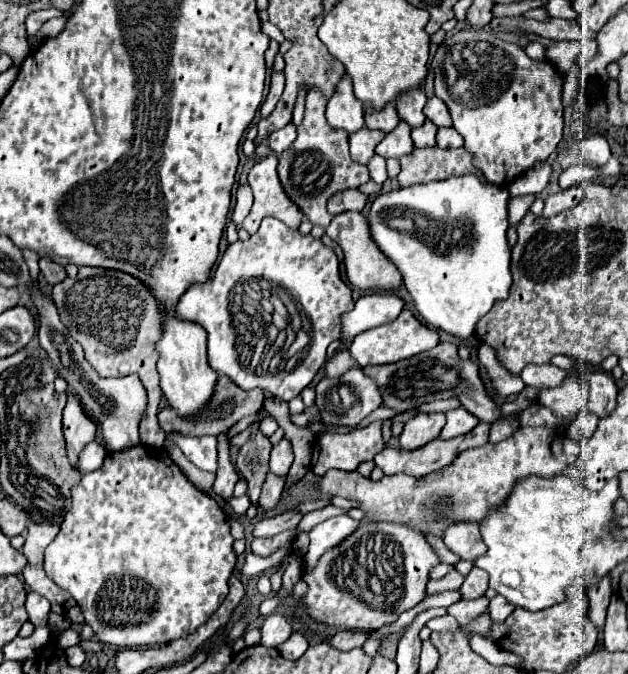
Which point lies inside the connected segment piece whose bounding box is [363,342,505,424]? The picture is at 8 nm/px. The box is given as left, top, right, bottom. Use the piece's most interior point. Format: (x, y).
(437, 374)

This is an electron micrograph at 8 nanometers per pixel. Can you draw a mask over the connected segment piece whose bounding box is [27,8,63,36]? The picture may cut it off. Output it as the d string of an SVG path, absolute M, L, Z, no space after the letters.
M47 8L47 10L37 10L37 12L29 14L27 16L27 34L33 36L49 18L55 18L55 16L63 16L63 12L57 8Z

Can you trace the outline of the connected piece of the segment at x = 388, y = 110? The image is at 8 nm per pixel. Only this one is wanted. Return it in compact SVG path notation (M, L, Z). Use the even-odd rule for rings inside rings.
M389 102L383 110L375 110L369 104L365 106L365 126L369 130L383 130L391 132L399 124L399 116L395 110L395 104Z

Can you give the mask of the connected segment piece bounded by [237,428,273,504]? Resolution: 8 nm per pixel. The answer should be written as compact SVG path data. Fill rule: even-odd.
M259 428L251 430L251 438L241 446L237 454L237 470L247 480L247 494L251 498L251 504L257 504L259 490L265 480L265 474L269 470L269 452L273 444L267 436L261 434Z

